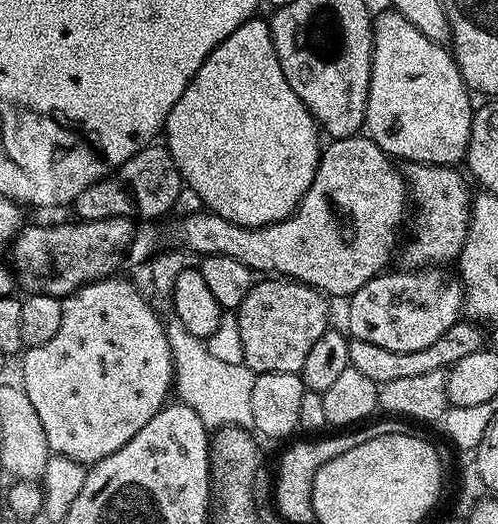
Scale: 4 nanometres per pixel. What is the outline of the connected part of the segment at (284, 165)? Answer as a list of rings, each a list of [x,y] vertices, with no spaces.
[[[258,18],[244,21],[200,65],[188,89],[180,93],[180,101],[172,105],[164,128],[164,146],[176,161],[185,186],[199,195],[209,210],[241,227],[266,227],[287,219],[308,193],[320,158],[320,128],[304,101],[292,93],[284,69],[280,69],[269,22]]]

